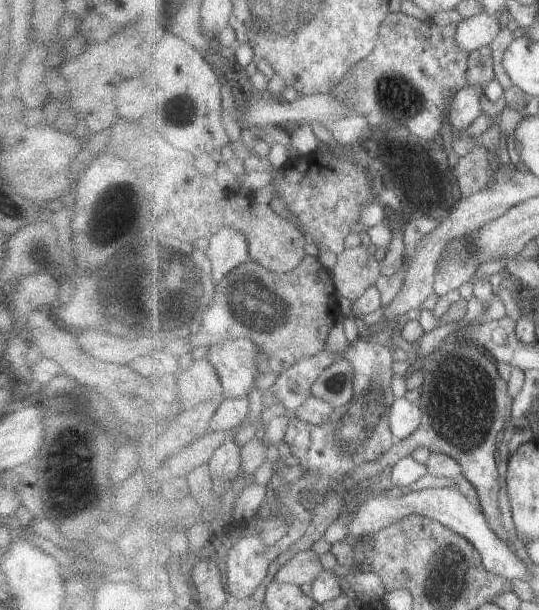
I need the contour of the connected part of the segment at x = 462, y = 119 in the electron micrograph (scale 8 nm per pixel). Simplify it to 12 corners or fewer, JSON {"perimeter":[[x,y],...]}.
{"perimeter":[[484,86],[455,97],[451,124],[468,131],[484,115]]}

